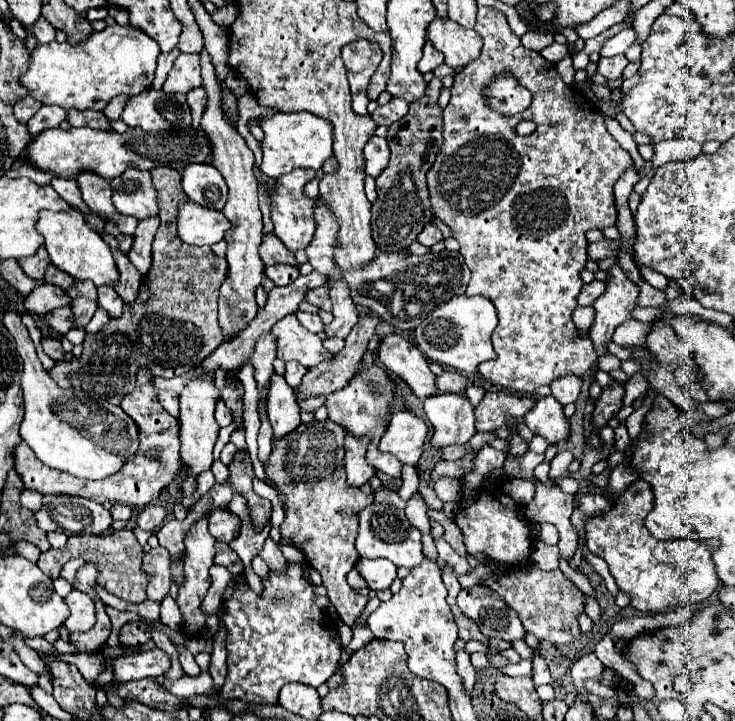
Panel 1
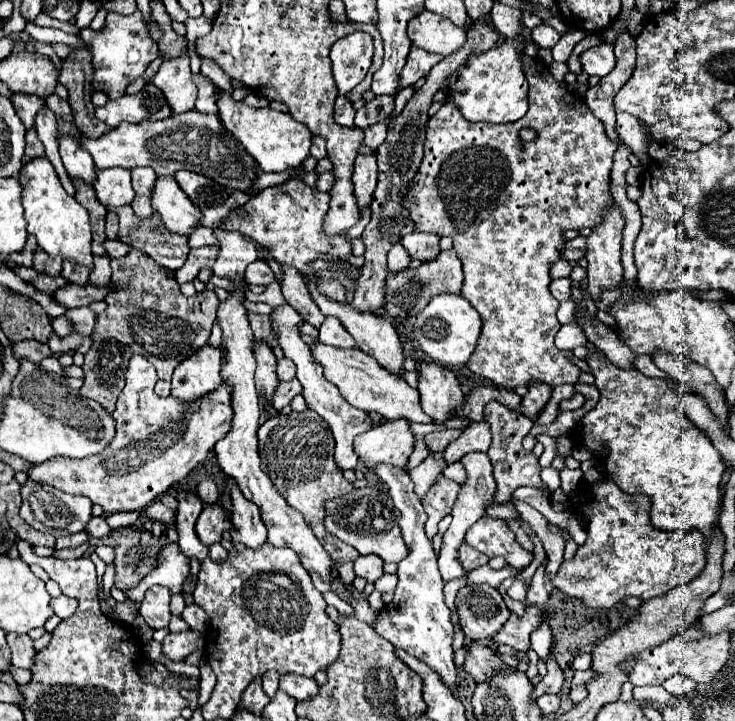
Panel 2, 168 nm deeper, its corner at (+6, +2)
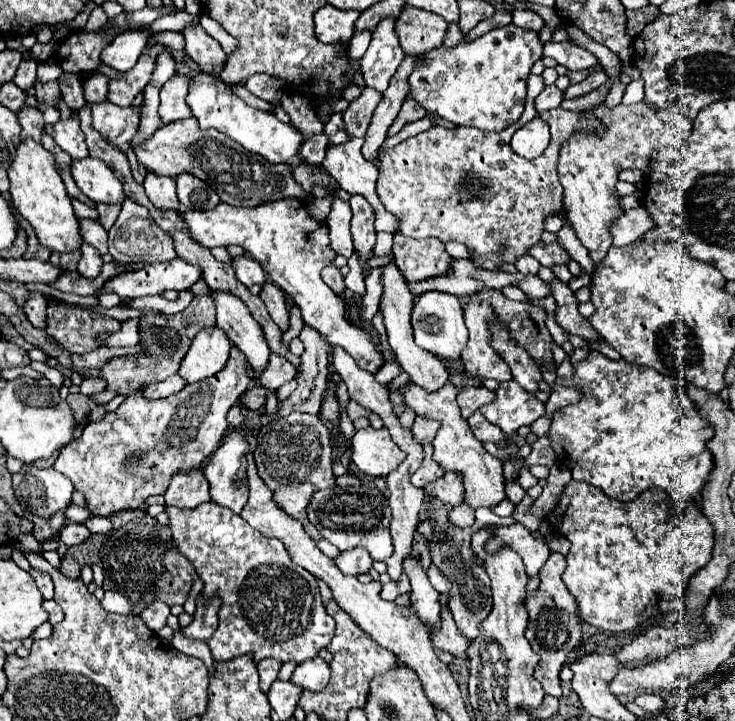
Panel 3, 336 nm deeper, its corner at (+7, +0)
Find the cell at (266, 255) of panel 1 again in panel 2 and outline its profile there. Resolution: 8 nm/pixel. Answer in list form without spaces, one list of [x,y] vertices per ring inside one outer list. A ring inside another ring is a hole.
[[[284,269],[284,281],[282,281],[282,295],[286,299],[286,303],[290,307],[294,307],[294,311],[300,313],[300,317],[310,323],[312,327],[320,329],[322,321],[324,321],[324,315],[320,313],[320,309],[314,305],[308,289],[306,289],[306,283],[302,279],[302,275],[298,275],[296,269]]]

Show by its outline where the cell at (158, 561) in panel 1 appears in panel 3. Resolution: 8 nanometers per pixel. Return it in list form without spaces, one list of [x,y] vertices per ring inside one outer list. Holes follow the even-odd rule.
[[[159,599],[153,601],[153,603],[141,613],[143,623],[145,623],[151,631],[155,631],[155,633],[159,633],[159,631],[165,627],[167,617],[169,617],[169,605],[163,603],[163,601],[159,601]]]

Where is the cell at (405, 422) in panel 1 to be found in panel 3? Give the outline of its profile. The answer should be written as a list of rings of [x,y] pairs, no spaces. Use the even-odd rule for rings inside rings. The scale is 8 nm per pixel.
[[[359,429],[351,439],[353,463],[359,471],[373,477],[387,477],[405,459],[405,453],[393,443],[389,431],[383,429]]]

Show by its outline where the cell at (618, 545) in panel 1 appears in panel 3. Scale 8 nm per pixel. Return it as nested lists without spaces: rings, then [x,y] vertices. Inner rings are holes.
[[[569,481],[567,487],[563,489],[561,497],[559,497],[559,503],[555,507],[553,513],[549,513],[549,523],[553,525],[553,529],[557,529],[559,533],[563,533],[569,541],[571,541],[571,549],[567,553],[567,569],[563,573],[563,583],[567,585],[569,593],[577,599],[577,605],[579,605],[579,611],[581,611],[581,619],[585,623],[591,623],[595,625],[597,629],[605,629],[605,631],[633,631],[641,621],[647,621],[651,617],[658,615],[660,612],[657,609],[657,601],[659,599],[677,599],[685,593],[685,587],[689,583],[689,579],[709,563],[711,559],[711,551],[713,551],[713,527],[711,523],[703,517],[703,513],[699,511],[697,505],[691,505],[681,517],[673,517],[669,515],[669,497],[661,491],[661,489],[649,489],[649,491],[643,491],[641,495],[637,495],[635,499],[631,501],[617,501],[617,499],[609,499],[599,487],[593,487],[585,481]]]

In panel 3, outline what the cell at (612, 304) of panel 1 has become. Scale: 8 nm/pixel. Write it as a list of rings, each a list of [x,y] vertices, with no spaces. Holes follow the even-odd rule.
[[[637,103],[637,105],[631,105],[631,107],[617,105],[615,109],[607,109],[605,105],[601,105],[601,107],[593,109],[591,113],[595,117],[603,119],[605,135],[603,137],[595,137],[591,133],[573,135],[569,139],[569,143],[565,143],[565,149],[561,149],[559,181],[561,181],[563,189],[565,189],[563,205],[565,205],[567,219],[571,221],[581,245],[589,251],[589,257],[599,265],[607,257],[609,247],[613,245],[611,227],[623,215],[623,207],[619,205],[619,193],[615,189],[615,185],[619,181],[619,171],[621,169],[651,169],[653,163],[663,159],[667,147],[673,147],[675,139],[681,139],[681,133],[677,129],[677,125],[673,123],[675,115],[671,115],[669,111],[657,111],[655,107],[649,107],[647,103]]]

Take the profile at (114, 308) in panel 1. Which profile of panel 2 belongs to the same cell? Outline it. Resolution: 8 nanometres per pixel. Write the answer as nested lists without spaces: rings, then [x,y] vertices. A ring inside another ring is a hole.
[[[94,255],[94,269],[90,269],[90,281],[94,285],[108,285],[110,281],[110,257],[102,255],[102,257],[96,257]]]

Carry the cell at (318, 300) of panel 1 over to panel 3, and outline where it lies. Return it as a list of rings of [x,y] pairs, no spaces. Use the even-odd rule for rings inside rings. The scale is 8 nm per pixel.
[[[333,265],[325,267],[325,269],[321,271],[321,279],[323,279],[323,281],[325,281],[337,295],[343,295],[343,291],[345,291],[345,283],[343,283],[343,275],[339,273],[337,267],[333,267]]]

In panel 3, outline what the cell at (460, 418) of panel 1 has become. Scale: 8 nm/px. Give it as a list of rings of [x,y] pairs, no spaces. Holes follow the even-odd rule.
[[[389,263],[385,267],[385,271],[383,271],[383,287],[385,287],[385,293],[383,293],[383,299],[381,299],[381,311],[383,311],[383,319],[385,319],[389,345],[391,345],[393,353],[397,355],[397,361],[401,363],[403,371],[409,373],[413,383],[421,385],[425,391],[439,391],[447,383],[447,377],[449,377],[447,367],[435,355],[429,355],[429,351],[425,351],[425,349],[421,349],[421,347],[417,347],[413,343],[413,329],[411,329],[413,297],[409,293],[405,277],[395,267],[395,263]]]

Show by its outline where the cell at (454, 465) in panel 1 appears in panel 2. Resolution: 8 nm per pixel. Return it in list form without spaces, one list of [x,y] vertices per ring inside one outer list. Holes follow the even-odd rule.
[[[470,453],[466,457],[462,457],[462,465],[466,469],[466,483],[462,485],[458,497],[456,497],[456,507],[452,511],[452,523],[448,527],[448,531],[444,533],[444,539],[442,539],[442,549],[440,549],[440,557],[438,557],[438,568],[442,579],[444,581],[452,581],[456,577],[460,577],[464,573],[462,565],[458,563],[458,557],[456,557],[456,551],[460,547],[460,543],[464,541],[464,535],[466,531],[484,515],[486,511],[486,505],[492,503],[494,499],[494,491],[496,491],[496,481],[492,477],[492,465],[490,465],[490,459],[486,453]]]

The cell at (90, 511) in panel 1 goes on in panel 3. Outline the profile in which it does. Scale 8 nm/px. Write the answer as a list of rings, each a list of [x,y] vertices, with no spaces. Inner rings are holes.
[[[23,465],[23,469],[13,475],[13,491],[27,515],[49,519],[57,511],[67,511],[71,495],[75,491],[73,481],[69,481],[53,467],[37,469],[33,465]]]

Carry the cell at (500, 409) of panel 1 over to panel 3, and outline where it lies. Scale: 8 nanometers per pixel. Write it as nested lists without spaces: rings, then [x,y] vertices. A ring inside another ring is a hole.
[[[465,387],[459,395],[457,395],[457,403],[461,407],[461,415],[465,419],[469,419],[479,407],[493,403],[493,399],[497,399],[497,395],[485,387]]]

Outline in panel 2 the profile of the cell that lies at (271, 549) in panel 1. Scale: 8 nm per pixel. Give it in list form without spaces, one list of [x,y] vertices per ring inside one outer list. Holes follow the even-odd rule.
[[[228,479],[226,483],[228,493],[230,493],[230,503],[232,503],[232,539],[234,543],[244,543],[250,549],[260,549],[266,543],[266,527],[262,525],[260,519],[260,509],[246,501],[246,497],[240,493],[236,483]]]

